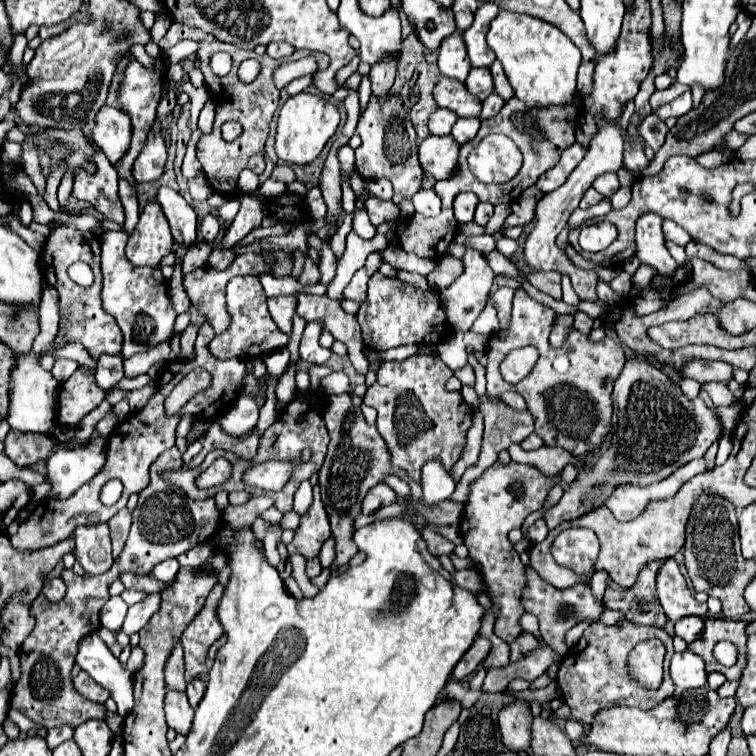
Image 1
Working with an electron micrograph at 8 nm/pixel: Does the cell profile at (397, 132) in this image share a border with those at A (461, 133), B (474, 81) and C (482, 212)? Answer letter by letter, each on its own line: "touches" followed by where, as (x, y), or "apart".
A: apart
B: apart
C: apart

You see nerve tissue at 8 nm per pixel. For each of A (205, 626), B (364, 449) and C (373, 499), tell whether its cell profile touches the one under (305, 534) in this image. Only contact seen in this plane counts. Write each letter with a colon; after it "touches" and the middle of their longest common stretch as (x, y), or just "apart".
A: apart
B: touches (326, 512)
C: apart

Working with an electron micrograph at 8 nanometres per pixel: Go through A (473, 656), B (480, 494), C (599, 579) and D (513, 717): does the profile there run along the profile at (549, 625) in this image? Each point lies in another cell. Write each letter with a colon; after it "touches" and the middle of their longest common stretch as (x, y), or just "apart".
A: apart
B: touches (523, 590)
C: touches (592, 593)
D: apart

